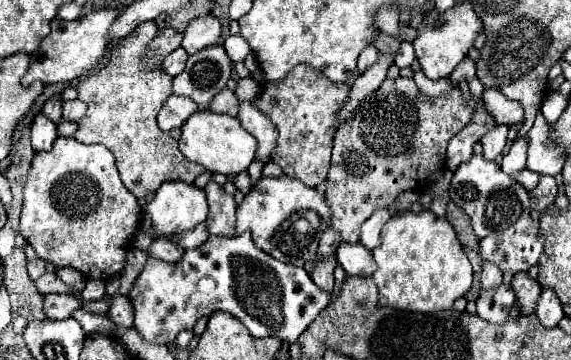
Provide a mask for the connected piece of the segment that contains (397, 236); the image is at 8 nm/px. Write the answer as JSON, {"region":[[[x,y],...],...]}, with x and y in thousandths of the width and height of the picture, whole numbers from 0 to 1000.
{"region":[[[743,581],[736,592],[694,592],[669,636],[669,669],[651,697],[662,731],[651,764],[662,792],[662,847],[701,864],[767,869],[792,858],[792,842],[827,792],[827,736],[795,647],[795,631]]]}

